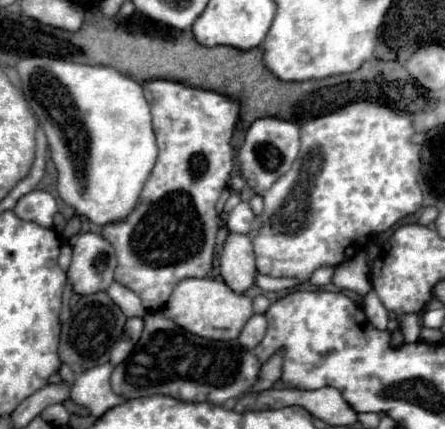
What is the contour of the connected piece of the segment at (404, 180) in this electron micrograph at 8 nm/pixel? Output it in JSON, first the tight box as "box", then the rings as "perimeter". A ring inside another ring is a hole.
{"box":[248,101,422,277],"perimeter":[[[356,101],[350,103],[348,107],[342,107],[334,113],[316,117],[316,119],[308,119],[306,123],[300,125],[300,155],[296,159],[296,163],[292,165],[292,169],[280,177],[270,189],[268,193],[264,193],[264,213],[260,219],[254,221],[252,231],[248,233],[252,243],[254,243],[254,253],[256,253],[256,269],[262,275],[270,275],[270,277],[310,277],[318,267],[334,267],[342,261],[346,261],[346,249],[348,245],[356,243],[358,239],[366,239],[370,235],[376,233],[384,233],[390,227],[394,227],[402,217],[416,213],[422,207],[422,191],[418,187],[418,175],[420,175],[420,145],[414,145],[410,141],[410,137],[414,135],[414,127],[412,121],[406,115],[400,115],[376,101]]]}

